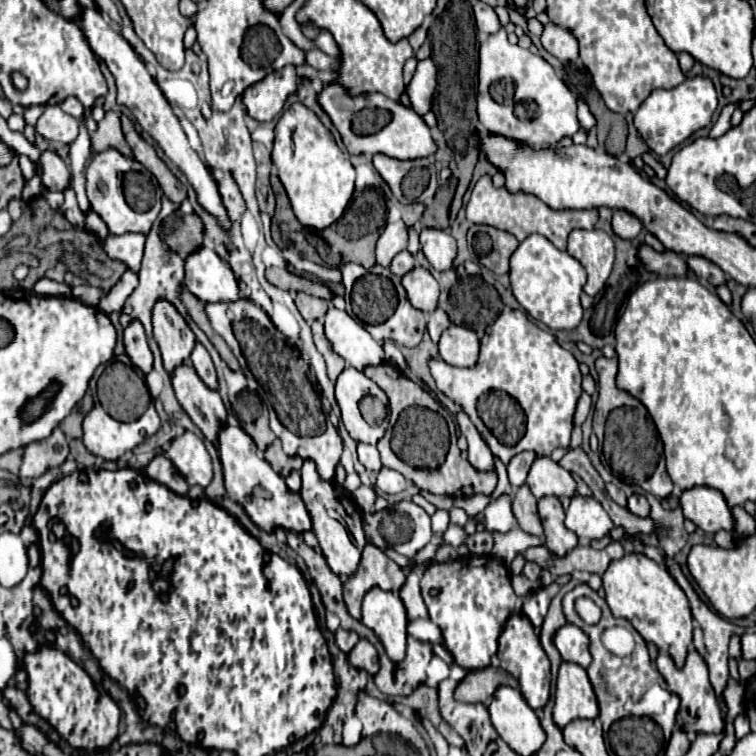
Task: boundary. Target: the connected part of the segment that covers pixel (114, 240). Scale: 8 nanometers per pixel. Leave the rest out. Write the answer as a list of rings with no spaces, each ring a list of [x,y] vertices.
[[[127,233],[127,235],[107,235],[103,239],[103,249],[111,259],[119,259],[127,263],[131,271],[139,271],[141,259],[143,259],[143,245],[145,245],[145,235],[141,233]]]

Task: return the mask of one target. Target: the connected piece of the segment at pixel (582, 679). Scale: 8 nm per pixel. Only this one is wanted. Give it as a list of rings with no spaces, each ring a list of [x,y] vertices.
[[[563,661],[555,683],[553,721],[563,729],[573,719],[595,719],[599,705],[583,667]]]

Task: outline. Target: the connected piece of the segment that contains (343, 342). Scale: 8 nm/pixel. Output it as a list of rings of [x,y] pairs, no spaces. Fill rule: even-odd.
[[[333,305],[325,315],[325,335],[335,353],[359,371],[369,365],[381,365],[385,359],[381,345],[347,311]]]

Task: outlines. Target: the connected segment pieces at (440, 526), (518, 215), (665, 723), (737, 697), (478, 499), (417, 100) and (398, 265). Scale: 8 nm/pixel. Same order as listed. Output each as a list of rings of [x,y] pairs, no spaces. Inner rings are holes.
[[[439,509],[431,519],[433,519],[433,537],[435,537],[435,539],[441,539],[441,535],[445,533],[445,529],[447,529],[447,525],[449,525],[449,513]]]
[[[483,175],[477,185],[473,187],[473,193],[467,203],[467,221],[471,223],[485,223],[493,225],[497,229],[505,229],[511,235],[515,235],[519,241],[529,237],[531,233],[539,233],[547,237],[557,249],[565,249],[567,235],[573,229],[593,229],[599,219],[597,209],[561,209],[553,211],[549,205],[545,205],[541,199],[533,197],[531,193],[509,193],[505,187],[493,187],[491,175]]]
[[[673,693],[673,699],[667,703],[665,713],[661,713],[661,715],[657,715],[657,717],[655,717],[655,721],[659,723],[659,727],[663,729],[663,733],[671,733],[671,731],[673,731],[677,709],[679,709],[679,697]]]
[[[729,679],[729,685],[725,685],[725,693],[723,693],[723,701],[727,705],[727,729],[731,731],[731,725],[733,725],[733,719],[737,715],[743,713],[743,687],[741,687],[741,681],[737,679]]]
[[[471,495],[471,497],[463,497],[463,499],[455,499],[455,505],[463,507],[469,517],[477,517],[479,513],[483,513],[483,509],[487,507],[489,501],[491,501],[491,497],[487,497],[487,495]]]
[[[427,57],[417,63],[417,69],[415,69],[409,85],[405,87],[405,93],[407,93],[409,103],[415,113],[425,115],[427,111],[431,111],[435,87],[437,87],[437,67],[431,61],[431,57]]]
[[[409,251],[397,253],[397,257],[391,261],[391,271],[393,271],[397,277],[403,277],[403,275],[409,273],[413,267],[415,267],[415,263],[413,263],[413,257],[411,257]]]

